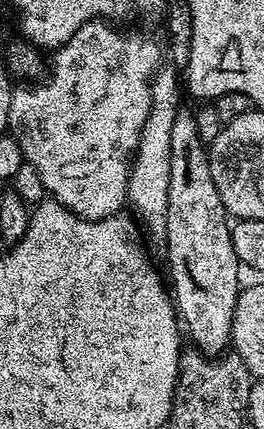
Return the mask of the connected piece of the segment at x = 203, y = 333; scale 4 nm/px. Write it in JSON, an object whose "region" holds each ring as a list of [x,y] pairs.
{"region":[[[187,106],[180,107],[173,118],[173,128],[169,130],[169,202],[165,217],[167,228],[167,264],[171,267],[169,284],[173,289],[173,300],[181,317],[182,327],[191,335],[196,349],[208,358],[218,357],[228,351],[231,343],[231,327],[233,326],[234,307],[241,289],[239,272],[241,265],[233,250],[231,241],[231,224],[226,210],[223,209],[217,188],[213,186],[213,178],[209,170],[207,144],[201,138],[199,127],[195,121],[194,111]]]}

